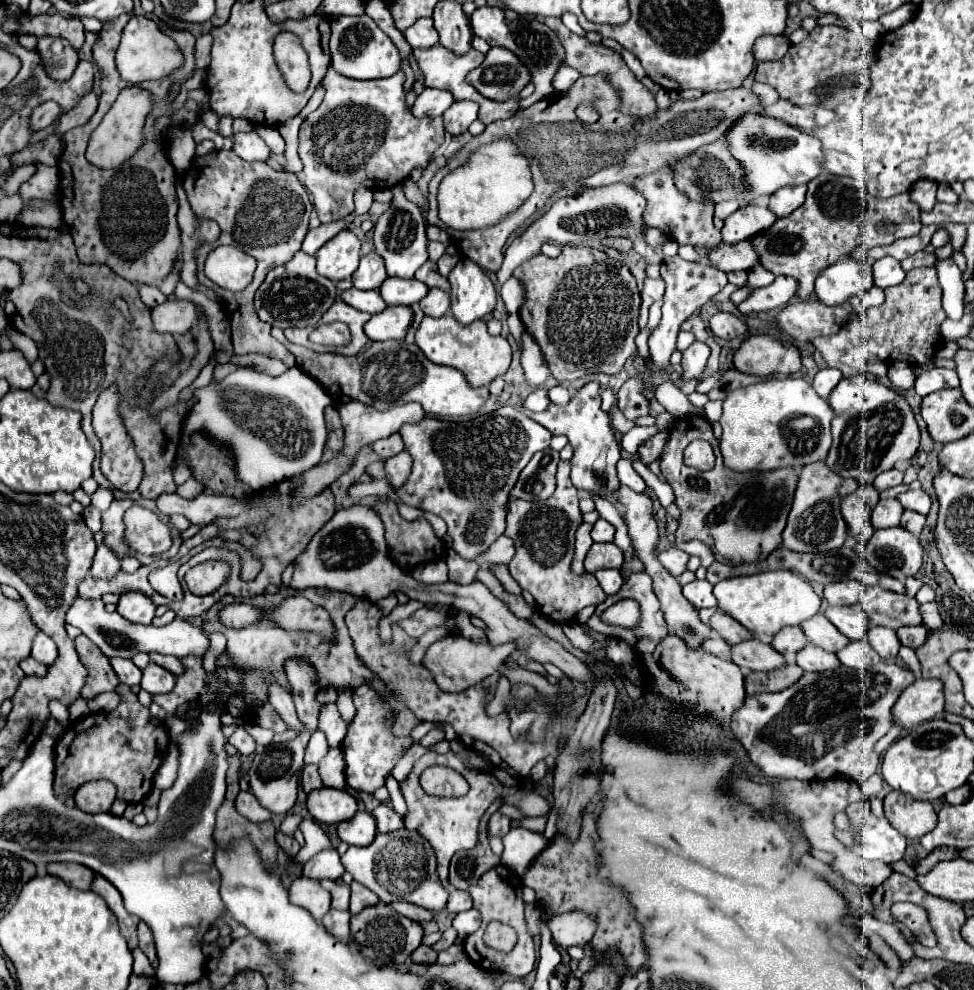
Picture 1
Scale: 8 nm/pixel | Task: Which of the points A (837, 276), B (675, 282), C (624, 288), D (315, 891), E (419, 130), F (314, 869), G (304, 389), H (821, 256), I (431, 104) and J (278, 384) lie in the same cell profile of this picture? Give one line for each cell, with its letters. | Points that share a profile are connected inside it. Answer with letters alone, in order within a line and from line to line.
A
B
C
D
E
F
G J
H
I

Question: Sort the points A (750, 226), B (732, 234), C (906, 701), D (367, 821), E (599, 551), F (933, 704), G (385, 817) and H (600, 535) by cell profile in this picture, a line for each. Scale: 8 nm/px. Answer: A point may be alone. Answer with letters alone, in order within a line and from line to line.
A B
C F
D
E
G
H

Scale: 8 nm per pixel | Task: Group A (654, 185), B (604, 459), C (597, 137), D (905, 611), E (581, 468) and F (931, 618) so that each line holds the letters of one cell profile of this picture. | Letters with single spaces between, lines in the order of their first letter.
A
B E
C
D
F

